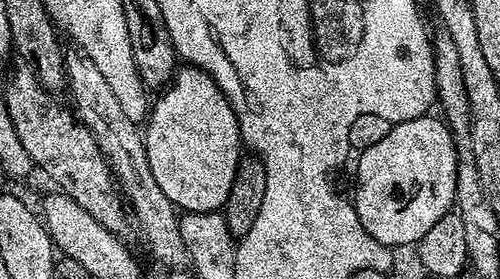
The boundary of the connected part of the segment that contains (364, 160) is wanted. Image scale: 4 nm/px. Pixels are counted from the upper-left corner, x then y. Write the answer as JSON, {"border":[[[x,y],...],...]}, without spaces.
{"border":[[[427,113],[412,121],[393,124],[388,137],[376,141],[376,145],[368,145],[368,149],[357,156],[358,184],[354,187],[352,202],[358,211],[360,225],[364,225],[367,235],[373,237],[375,243],[381,243],[383,248],[393,248],[393,243],[417,245],[422,235],[455,206],[454,177],[458,171],[458,149],[449,127],[441,118],[433,119],[432,116]]]}

